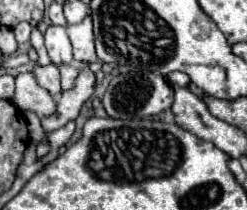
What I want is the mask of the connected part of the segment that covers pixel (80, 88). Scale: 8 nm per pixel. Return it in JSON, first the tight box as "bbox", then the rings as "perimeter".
{"bbox":[42,63,96,133],"perimeter":[[[84,63],[80,73],[78,73],[78,77],[76,77],[74,87],[70,91],[62,93],[56,113],[42,119],[44,131],[48,133],[48,131],[54,131],[58,127],[64,127],[68,121],[74,121],[78,117],[82,105],[92,97],[94,87],[96,87],[96,75],[90,69],[90,65]]]}

